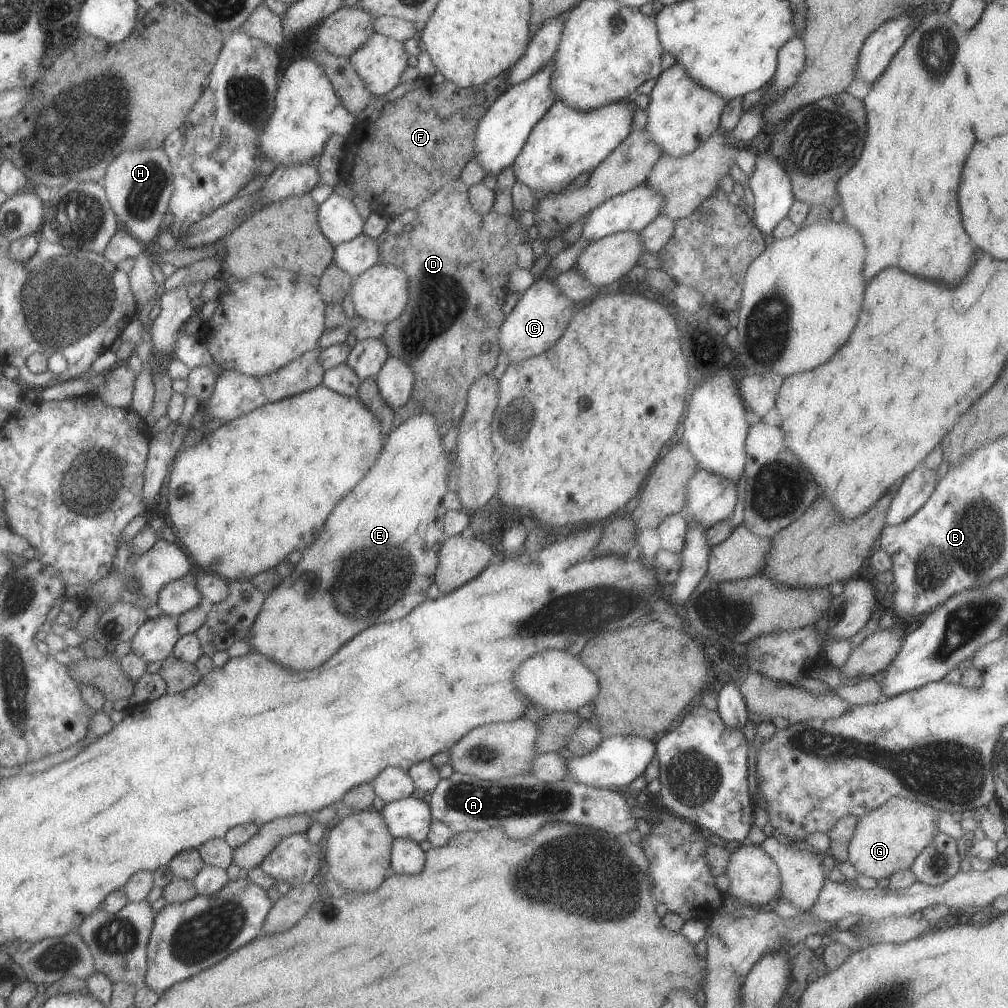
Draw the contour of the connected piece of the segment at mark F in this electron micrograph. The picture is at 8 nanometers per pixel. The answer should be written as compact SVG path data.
M509 69L488 82L471 87L457 87L446 79L439 85L423 84L405 92L401 98L386 102L382 114L376 120L359 117L352 134L345 141L344 162L340 171L341 180L349 190L354 189L352 196L367 202L371 213L392 220L406 210L417 209L443 184L458 180L465 164L472 158L473 134L477 122L489 106L511 86L507 80Z

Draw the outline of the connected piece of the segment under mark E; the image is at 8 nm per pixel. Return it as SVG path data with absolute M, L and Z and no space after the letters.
M425 409L423 414L411 415L387 435L375 464L328 514L313 546L300 552L301 560L294 565L293 576L281 580L265 595L248 638L255 652L293 670L311 670L323 664L357 632L375 622L397 620L427 598L425 590L434 582L438 552L447 537L442 529L447 510L441 499L448 491L447 472L453 473L450 470L454 468L437 431L444 420L433 412L427 414Z

